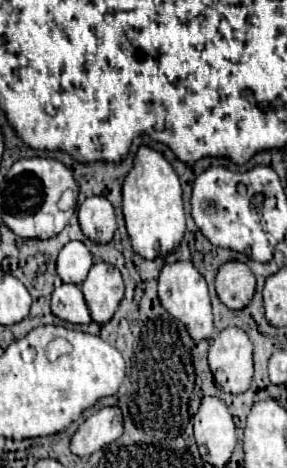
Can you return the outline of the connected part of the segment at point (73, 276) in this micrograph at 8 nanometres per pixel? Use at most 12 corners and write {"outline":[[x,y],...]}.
{"outline":[[83,241],[57,257],[63,283],[83,283],[93,257]]}

